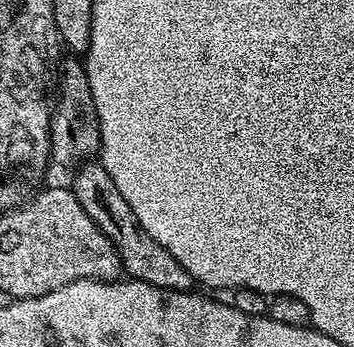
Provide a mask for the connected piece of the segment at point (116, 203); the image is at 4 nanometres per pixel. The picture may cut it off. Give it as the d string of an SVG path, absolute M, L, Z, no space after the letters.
M85 162L75 169L76 177L70 181L72 193L82 202L82 210L94 218L96 225L110 238L110 242L118 250L120 255L120 267L133 280L150 282L150 286L158 286L162 290L174 290L186 292L193 287L194 281L190 273L184 269L182 262L158 246L146 230L142 230L142 222L134 218L134 210L130 210L128 203L116 192L114 182L106 174L106 170L96 162Z

